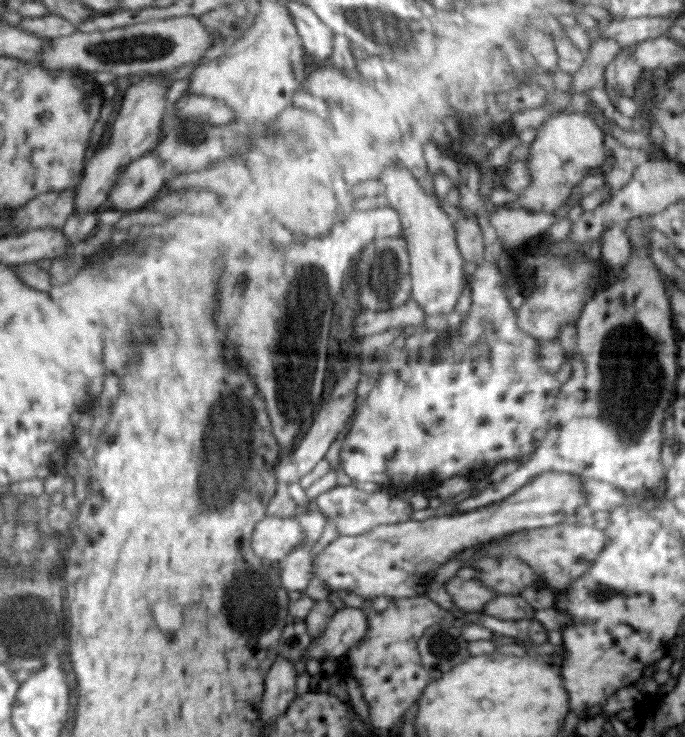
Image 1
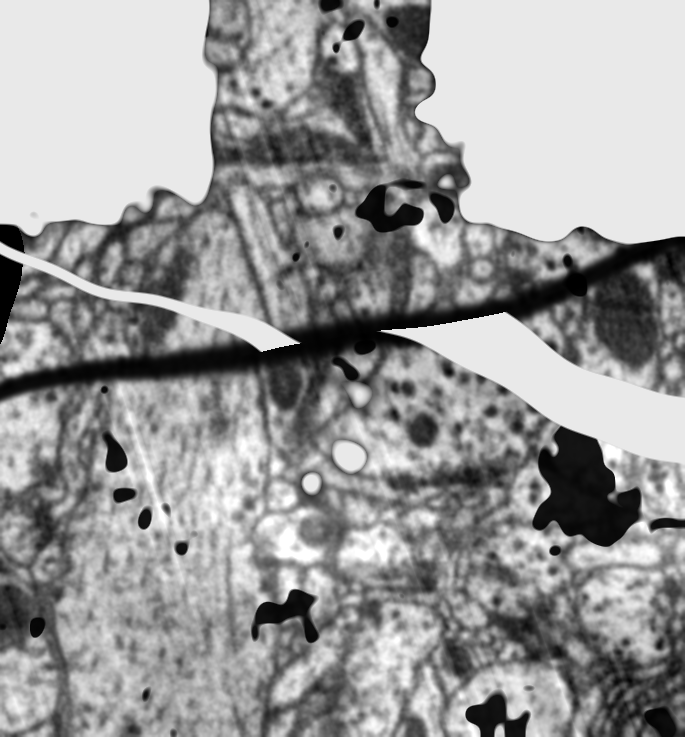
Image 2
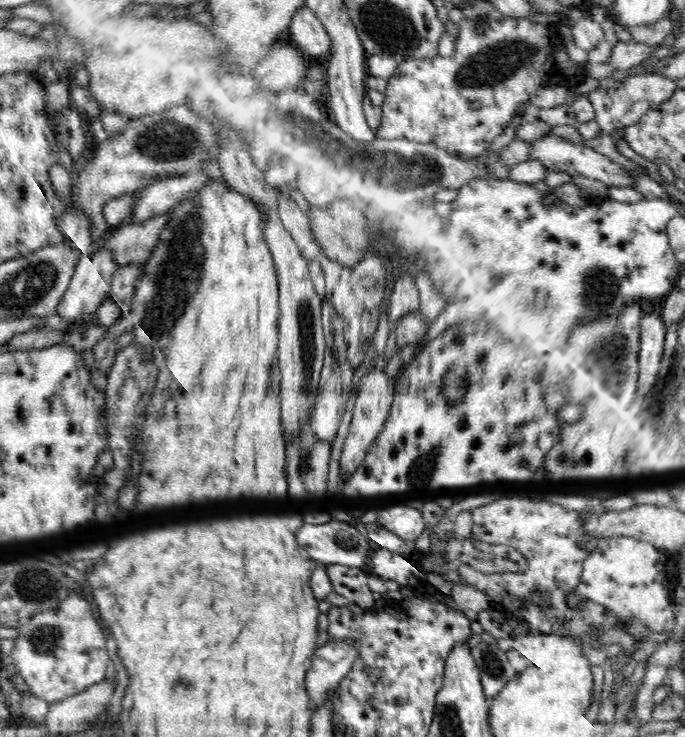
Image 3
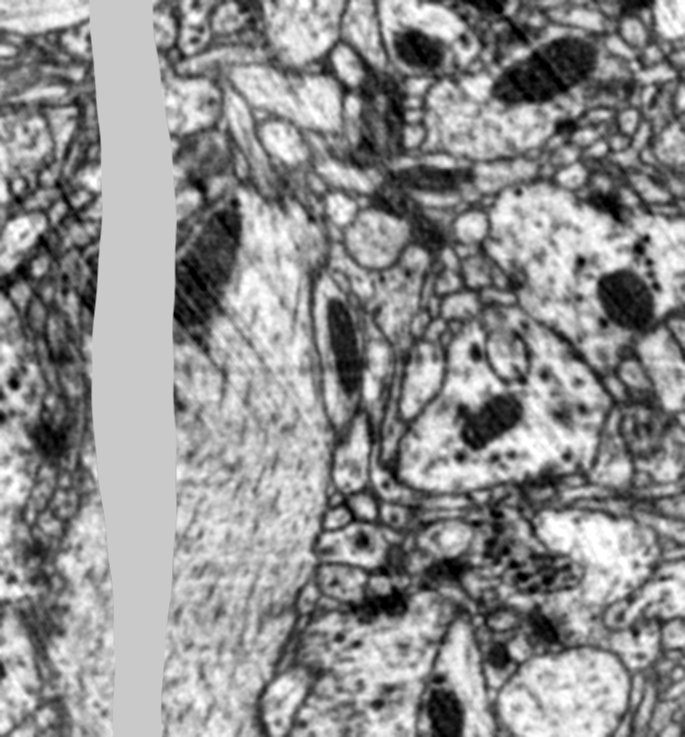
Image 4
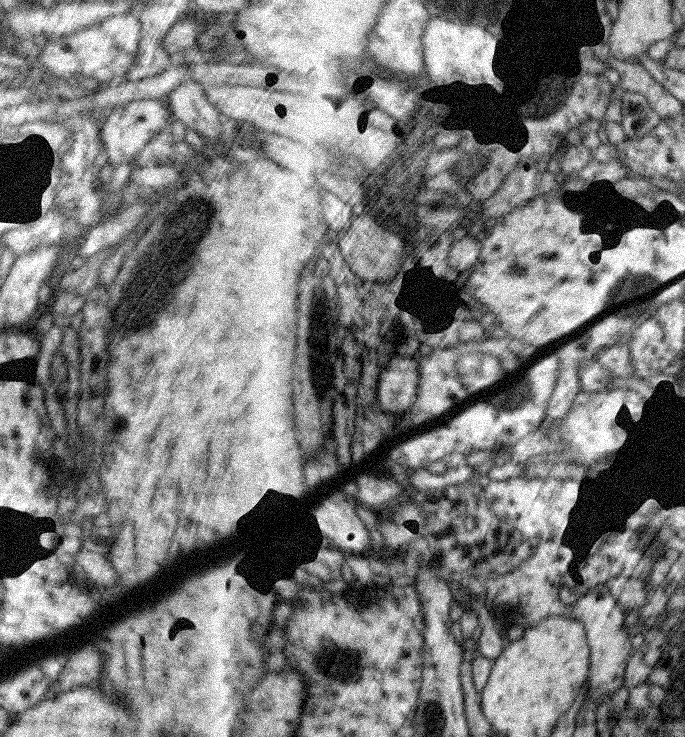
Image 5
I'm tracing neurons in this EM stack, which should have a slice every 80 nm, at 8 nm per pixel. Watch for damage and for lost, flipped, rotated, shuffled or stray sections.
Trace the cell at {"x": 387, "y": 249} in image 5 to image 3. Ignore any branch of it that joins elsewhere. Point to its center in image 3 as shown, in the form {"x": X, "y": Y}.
{"x": 345, "y": 233}

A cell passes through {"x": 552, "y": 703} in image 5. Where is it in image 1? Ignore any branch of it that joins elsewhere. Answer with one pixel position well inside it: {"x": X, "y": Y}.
{"x": 494, "y": 713}

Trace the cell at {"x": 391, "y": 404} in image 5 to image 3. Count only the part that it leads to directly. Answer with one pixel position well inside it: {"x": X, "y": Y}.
{"x": 372, "y": 405}

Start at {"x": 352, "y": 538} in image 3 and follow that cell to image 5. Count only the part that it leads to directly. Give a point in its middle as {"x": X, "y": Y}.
{"x": 329, "y": 511}

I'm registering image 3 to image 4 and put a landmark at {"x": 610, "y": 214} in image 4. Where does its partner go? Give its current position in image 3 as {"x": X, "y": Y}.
{"x": 586, "y": 203}

